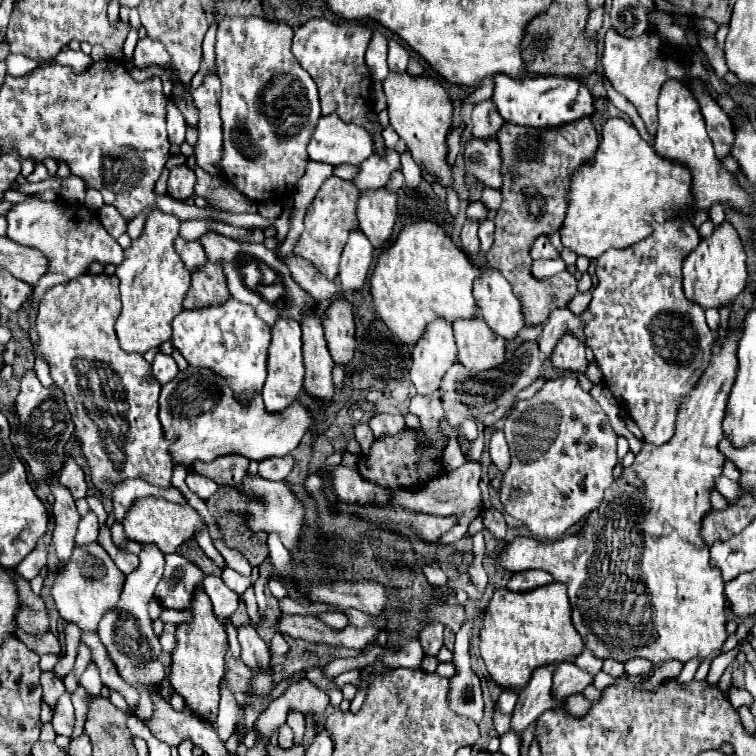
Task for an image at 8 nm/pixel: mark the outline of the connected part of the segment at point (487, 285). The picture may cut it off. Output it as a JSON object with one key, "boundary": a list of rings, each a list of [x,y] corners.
{"boundary":[[[488,267],[480,271],[480,277],[474,283],[474,297],[478,315],[496,335],[512,339],[524,327],[520,303],[514,297],[510,283],[498,269]]]}

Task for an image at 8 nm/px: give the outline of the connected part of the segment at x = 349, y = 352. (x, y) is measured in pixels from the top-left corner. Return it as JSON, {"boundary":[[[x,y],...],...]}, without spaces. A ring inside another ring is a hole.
{"boundary":[[[336,297],[324,315],[324,333],[332,359],[346,365],[354,357],[354,319],[352,303],[346,297]]]}

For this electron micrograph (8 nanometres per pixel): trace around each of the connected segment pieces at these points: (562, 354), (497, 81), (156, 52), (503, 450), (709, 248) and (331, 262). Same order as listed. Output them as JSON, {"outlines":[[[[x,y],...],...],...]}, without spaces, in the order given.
{"outlines":[[[[564,333],[552,353],[552,363],[558,369],[586,371],[586,345],[574,333]]],[[[494,75],[492,103],[498,107],[498,113],[504,117],[504,121],[538,129],[560,127],[594,113],[592,95],[586,85],[578,79],[564,79],[558,75],[524,77],[518,81],[510,79],[508,75]]],[[[140,39],[134,51],[134,63],[136,67],[146,67],[146,65],[160,65],[160,67],[170,67],[170,59],[168,53],[164,49],[162,43],[154,41],[154,39]]],[[[494,431],[492,439],[490,439],[490,457],[492,457],[492,463],[500,471],[508,469],[508,465],[510,465],[510,451],[508,451],[508,445],[506,445],[506,439],[504,439],[502,431]]],[[[724,221],[714,229],[714,233],[700,241],[700,245],[684,259],[684,293],[688,299],[700,303],[704,309],[722,307],[724,303],[732,303],[736,295],[744,289],[748,271],[746,271],[746,251],[740,241],[738,231]]],[[[340,177],[326,179],[318,191],[314,203],[308,207],[308,213],[304,217],[304,233],[300,235],[300,239],[294,247],[296,255],[302,255],[304,259],[312,261],[314,267],[320,273],[324,273],[330,281],[334,281],[338,277],[340,255],[348,241],[348,231],[358,227],[358,219],[356,219],[358,195],[360,195],[360,191],[350,181],[344,181]]]]}

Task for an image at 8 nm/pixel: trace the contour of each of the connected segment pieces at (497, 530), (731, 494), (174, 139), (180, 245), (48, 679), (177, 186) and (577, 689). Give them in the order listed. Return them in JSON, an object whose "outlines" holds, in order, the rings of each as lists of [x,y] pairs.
{"outlines":[[[[488,507],[486,511],[486,521],[484,521],[484,525],[490,529],[490,533],[496,537],[496,539],[504,539],[504,535],[506,535],[506,521],[504,521],[504,515],[500,513],[500,511],[496,511],[496,509],[492,509],[492,507]]],[[[720,475],[720,479],[716,479],[716,489],[726,497],[726,501],[736,501],[740,495],[740,485],[736,481],[730,481],[728,477]]],[[[168,99],[168,139],[172,145],[180,145],[184,143],[184,135],[186,135],[186,121],[182,111],[176,107],[174,99]]],[[[176,239],[176,251],[180,251],[180,257],[182,257],[188,271],[196,271],[208,263],[208,257],[206,257],[200,241]]],[[[44,671],[42,677],[40,677],[40,683],[42,683],[42,689],[44,689],[42,699],[50,707],[54,707],[56,705],[56,699],[64,693],[64,681],[58,675],[54,675],[54,671]]],[[[178,165],[170,171],[168,193],[172,193],[172,197],[176,197],[180,201],[190,199],[194,195],[194,185],[196,185],[194,169],[190,169],[186,165]]],[[[562,661],[562,663],[558,663],[558,669],[556,669],[552,697],[558,701],[564,701],[566,697],[570,697],[574,693],[582,693],[592,683],[592,679],[594,677],[586,671],[580,671],[574,665],[574,661]]]]}

